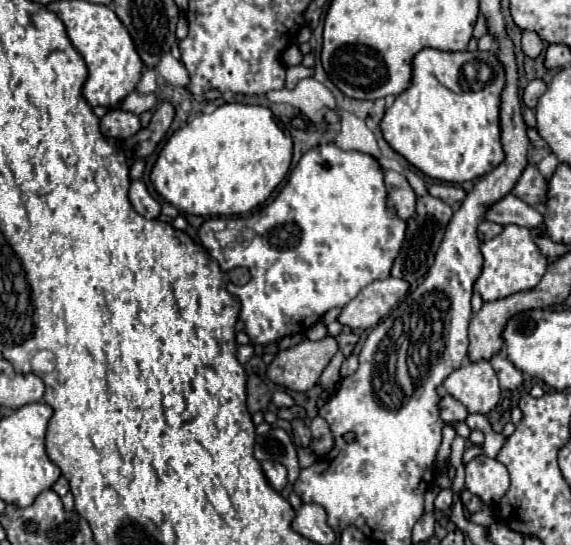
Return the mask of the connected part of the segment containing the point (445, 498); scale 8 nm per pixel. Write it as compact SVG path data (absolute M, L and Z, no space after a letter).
M442 489L434 501L434 507L438 511L448 511L452 507L452 491L450 489Z

